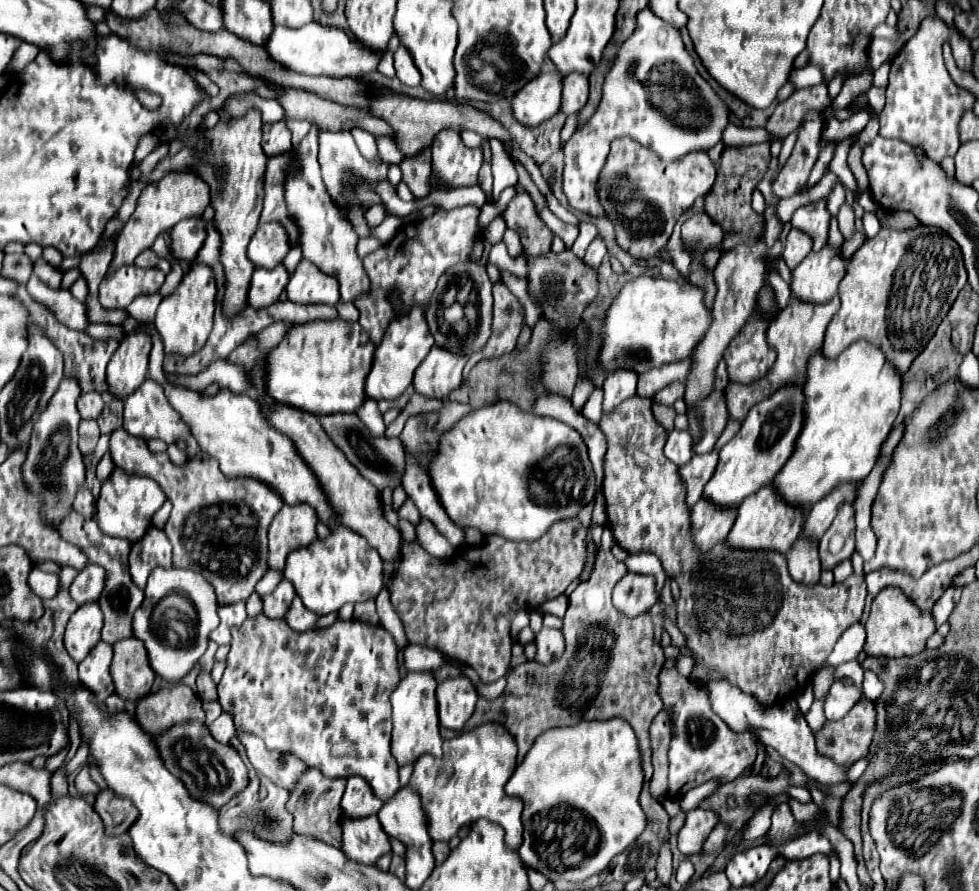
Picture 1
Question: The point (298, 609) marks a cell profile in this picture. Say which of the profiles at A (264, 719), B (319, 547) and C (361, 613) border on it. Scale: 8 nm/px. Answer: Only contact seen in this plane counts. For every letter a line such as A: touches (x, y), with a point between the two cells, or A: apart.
A: touches (297, 630)
B: touches (306, 606)
C: apart

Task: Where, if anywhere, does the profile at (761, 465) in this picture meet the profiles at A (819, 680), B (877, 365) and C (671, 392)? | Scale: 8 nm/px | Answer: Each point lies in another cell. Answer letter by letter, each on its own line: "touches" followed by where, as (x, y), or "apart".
A: apart
B: touches (796, 437)
C: apart

